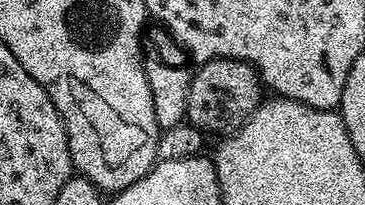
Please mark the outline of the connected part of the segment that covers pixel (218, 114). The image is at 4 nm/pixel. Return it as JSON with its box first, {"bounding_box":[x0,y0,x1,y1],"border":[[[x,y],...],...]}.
{"bounding_box":[186,57,264,135],"border":[[[227,57],[203,61],[193,70],[190,79],[186,120],[201,129],[203,134],[229,135],[235,133],[258,110],[263,100],[264,86],[261,76],[247,61]]]}

